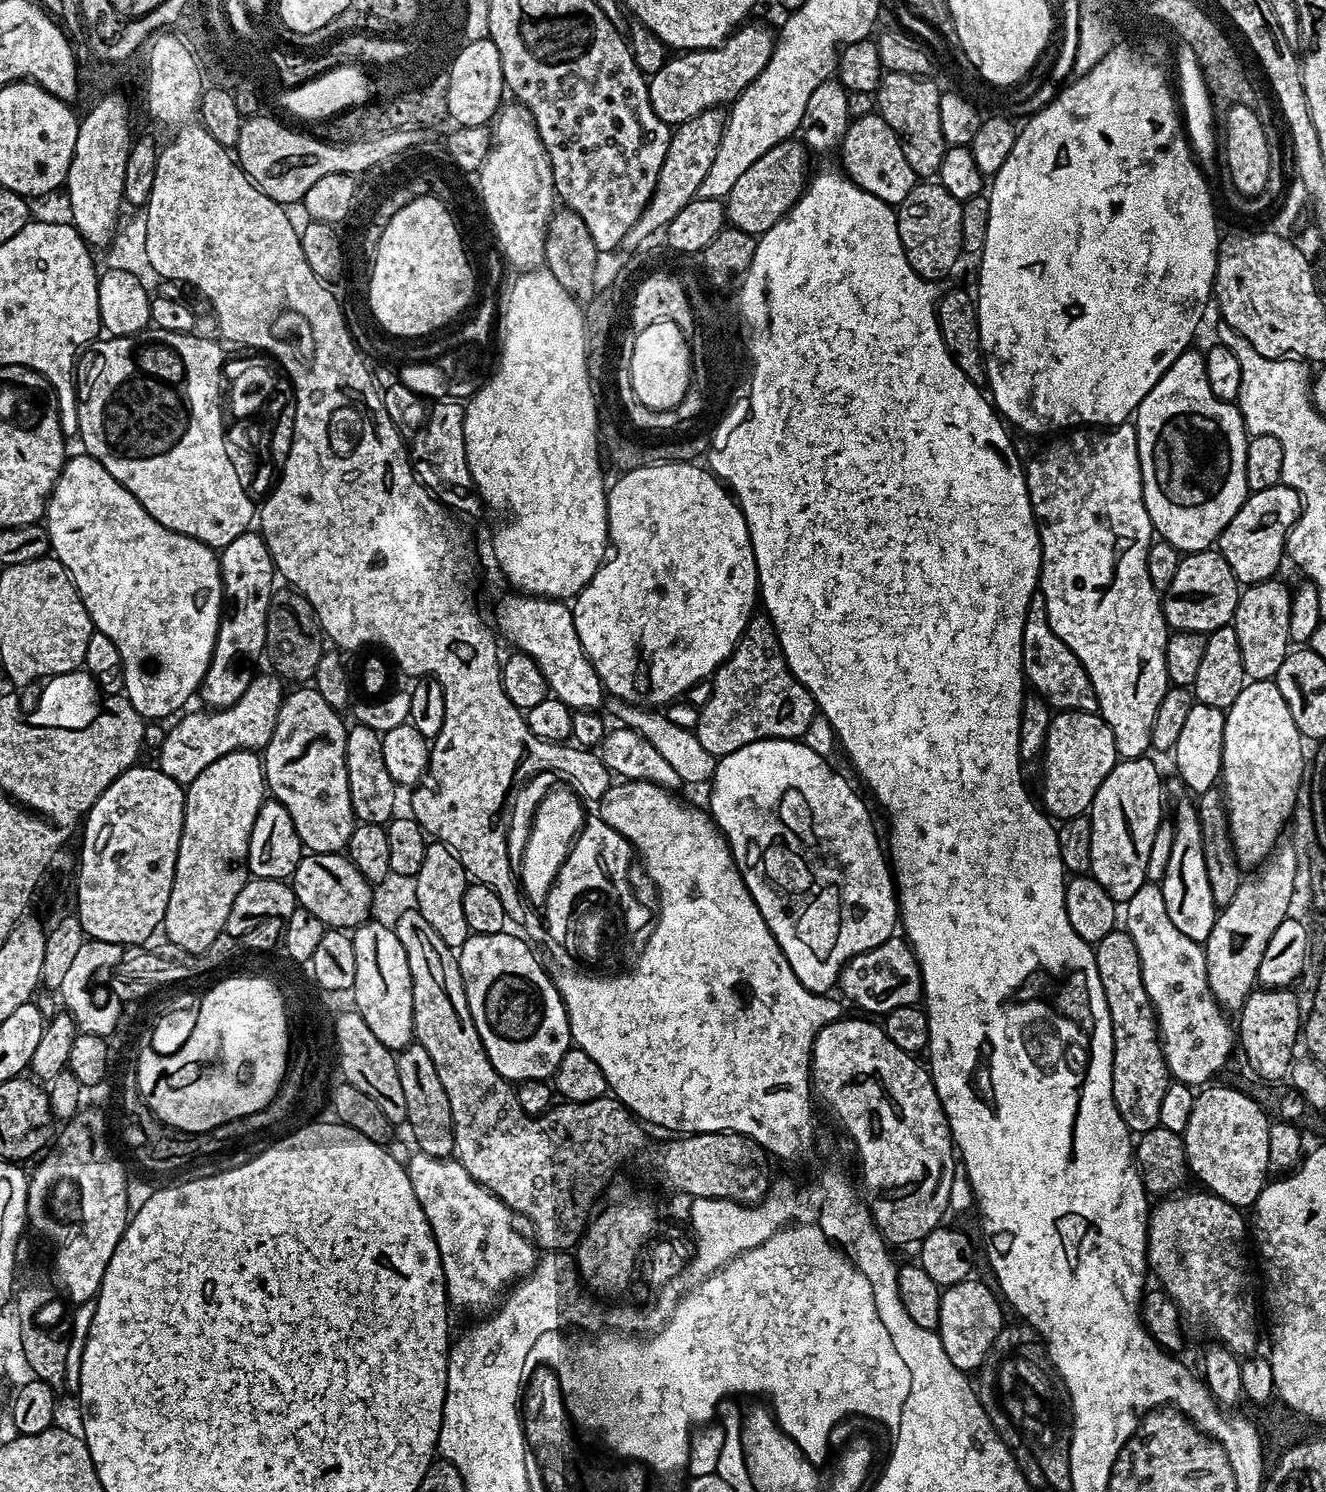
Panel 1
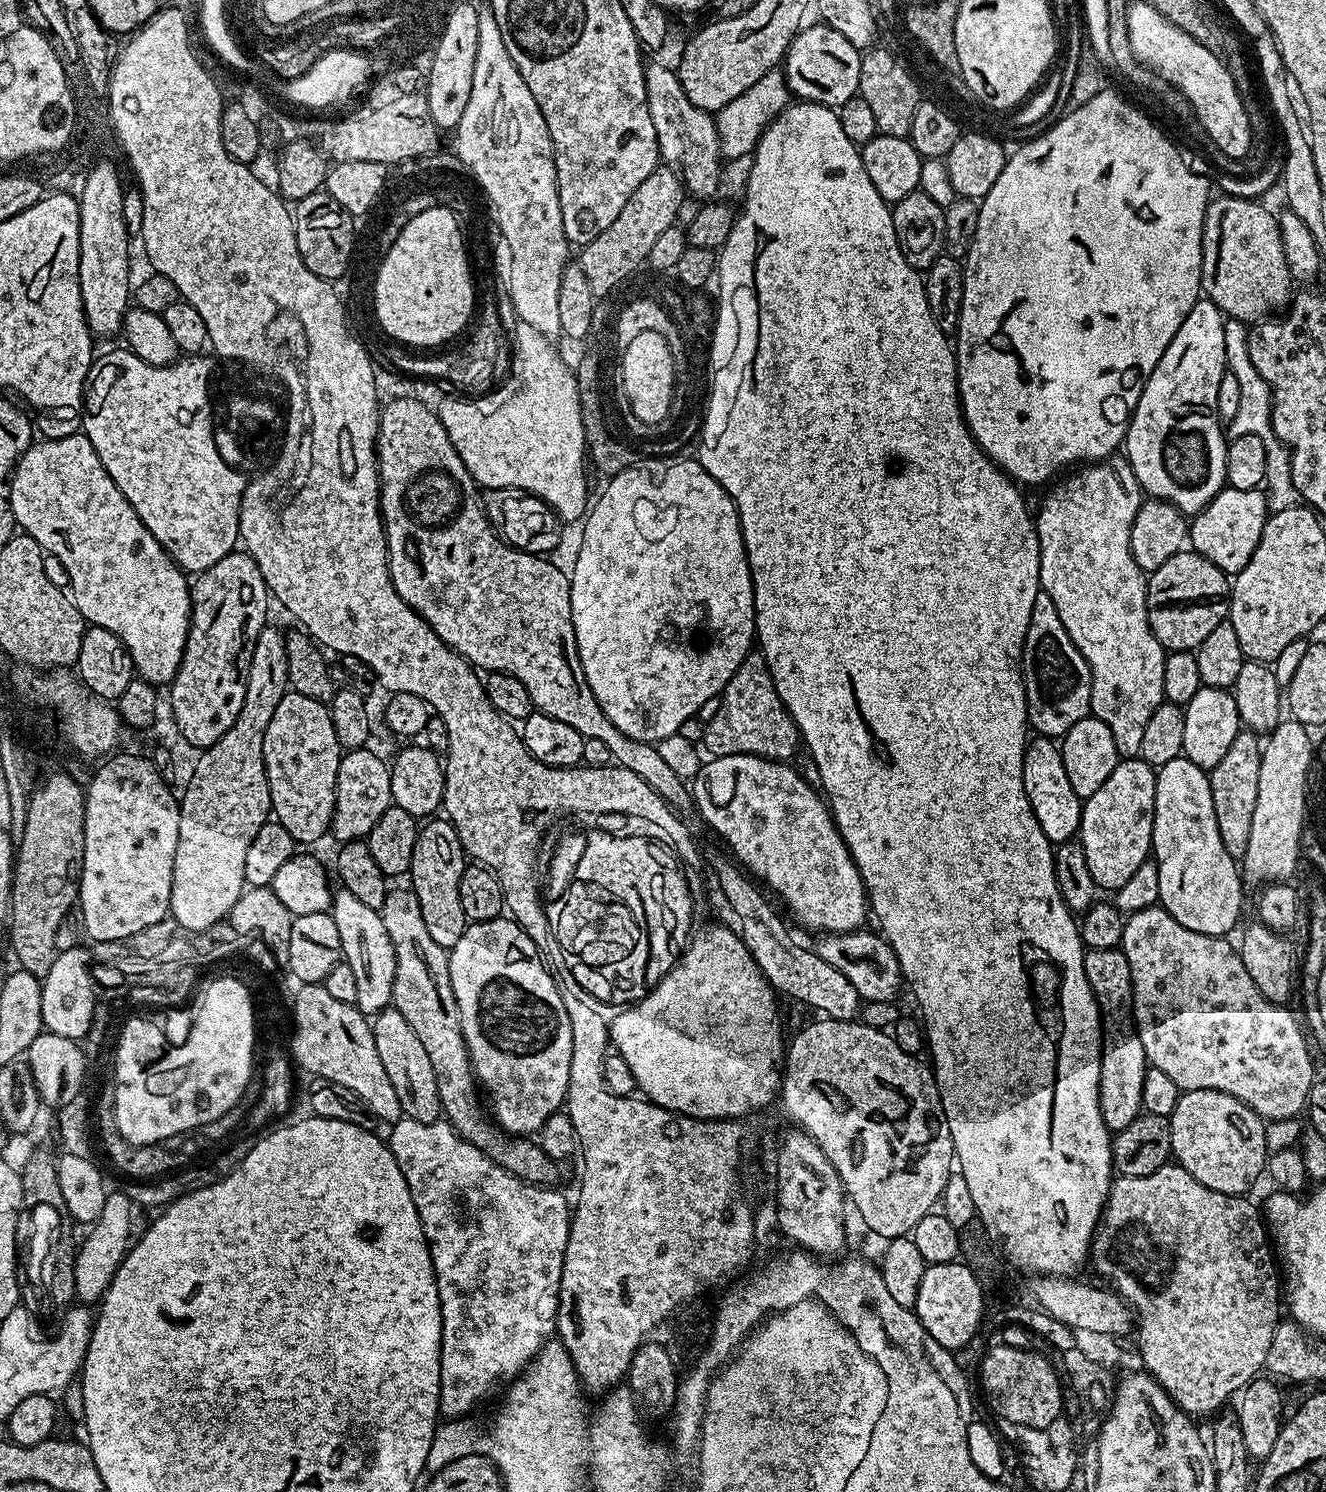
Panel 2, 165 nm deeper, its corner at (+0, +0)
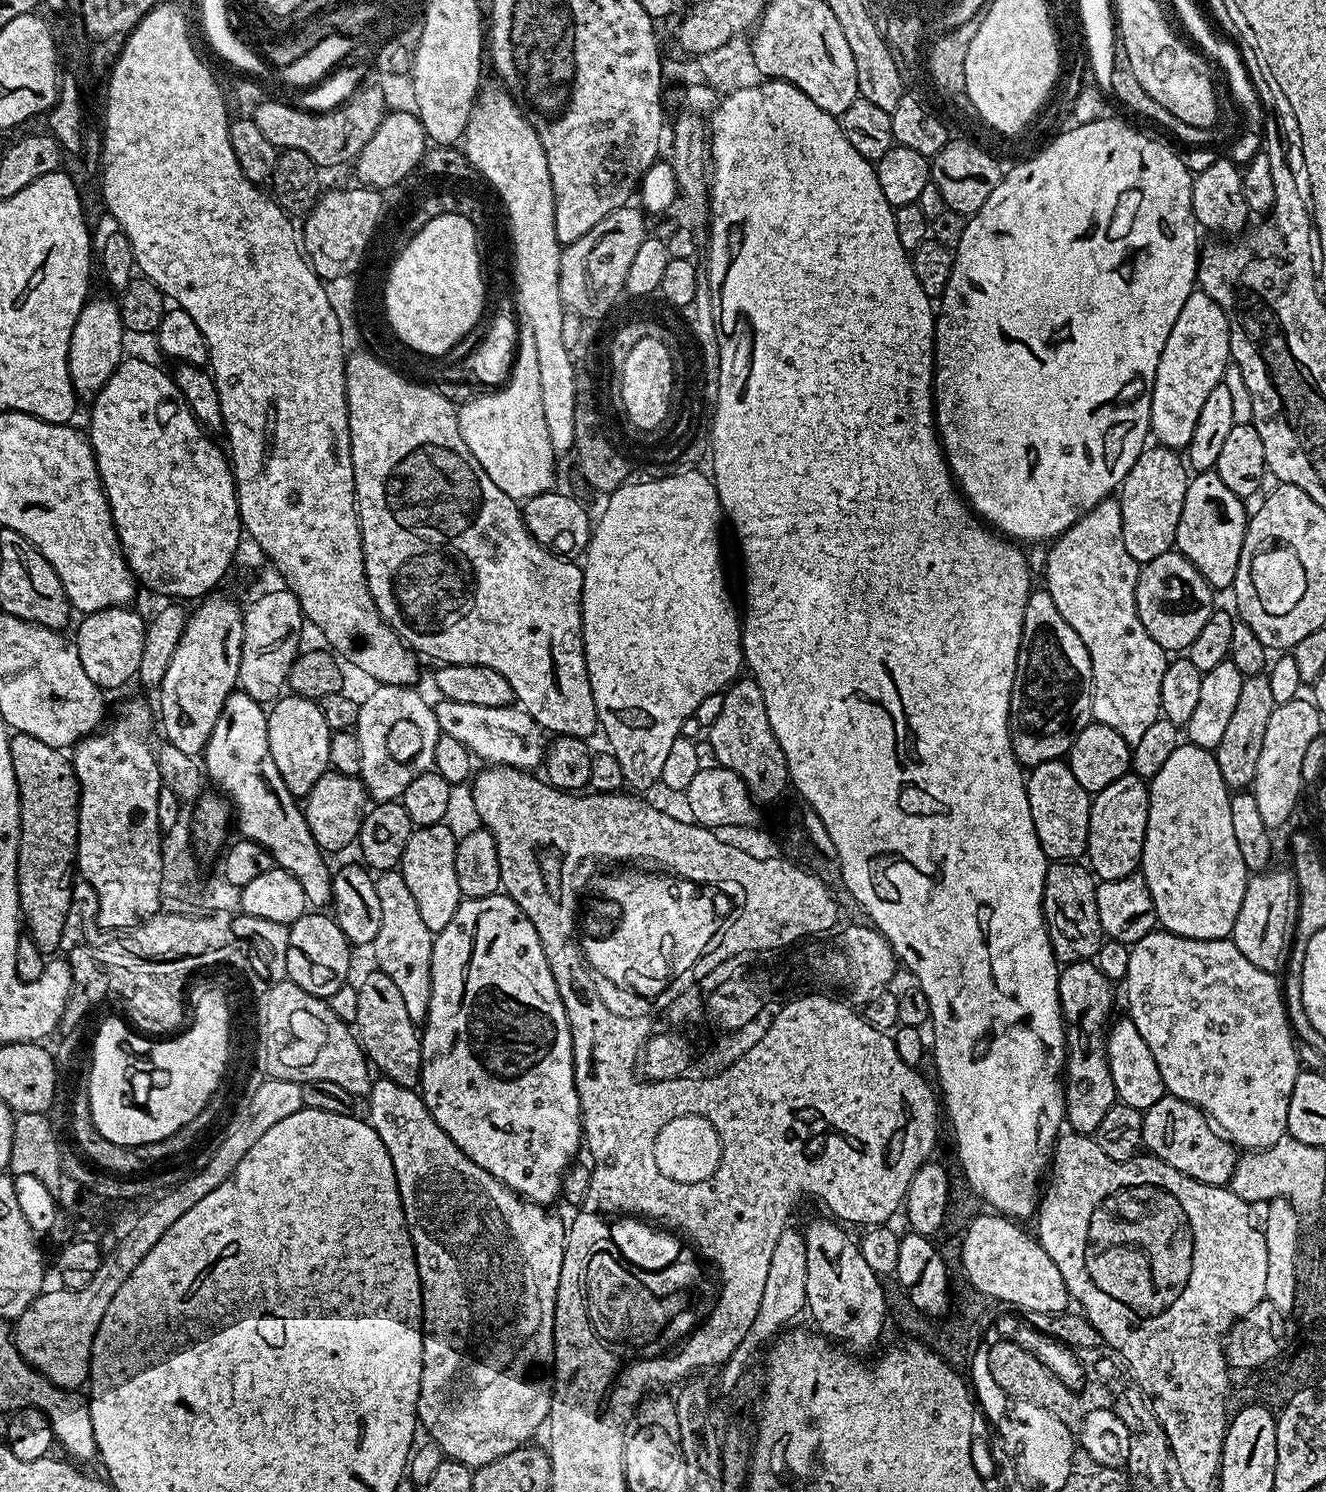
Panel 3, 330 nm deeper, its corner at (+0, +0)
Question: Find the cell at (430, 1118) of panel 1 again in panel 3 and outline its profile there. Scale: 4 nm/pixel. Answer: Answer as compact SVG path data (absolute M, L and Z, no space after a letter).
M379 970L371 971L365 974L364 981L359 981L356 990L358 994L358 1018L354 1025L356 1038L364 1050L364 1055L383 1079L398 1082L398 1086L403 1088L416 1088L422 1070L418 1026L406 1011L406 1001L402 998L397 984L391 980L390 974Z

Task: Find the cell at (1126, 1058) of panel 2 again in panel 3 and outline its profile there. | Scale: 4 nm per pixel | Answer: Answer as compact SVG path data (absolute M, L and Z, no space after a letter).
M1091 959L1065 963L1061 967L1058 994L1068 1034L1064 1115L1067 1127L1072 1127L1069 1129L1073 1133L1082 1136L1095 1134L1098 1126L1102 1126L1102 1118L1106 1118L1108 1111L1118 1103L1114 1078L1110 1076L1106 1043L1106 1029L1113 1019L1112 988L1113 981L1108 980Z

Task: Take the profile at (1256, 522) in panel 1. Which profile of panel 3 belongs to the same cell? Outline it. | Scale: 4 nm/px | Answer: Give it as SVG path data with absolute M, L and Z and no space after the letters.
M1215 470L1196 472L1189 479L1186 490L1186 502L1182 502L1182 518L1178 518L1178 534L1176 535L1175 547L1184 557L1199 570L1202 578L1213 590L1220 588L1231 589L1236 582L1238 574L1238 562L1242 558L1242 542L1246 538L1246 530L1250 519L1249 509L1244 509L1245 501L1222 478L1218 478Z

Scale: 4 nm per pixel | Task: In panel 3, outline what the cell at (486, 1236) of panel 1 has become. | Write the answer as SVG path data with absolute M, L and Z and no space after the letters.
M376 1078L372 1081L372 1090L367 1097L368 1113L366 1119L382 1138L385 1152L390 1154L390 1162L394 1166L396 1185L400 1195L400 1208L404 1211L404 1221L412 1244L416 1248L416 1265L422 1290L422 1318L424 1319L424 1341L422 1342L422 1386L418 1398L418 1424L428 1431L427 1439L440 1447L441 1453L449 1460L457 1460L470 1469L481 1468L494 1458L502 1458L502 1454L510 1454L514 1450L525 1447L536 1431L545 1427L548 1411L552 1405L552 1380L550 1369L553 1367L554 1354L554 1314L556 1313L556 1295L558 1282L562 1274L562 1258L564 1257L564 1241L566 1239L565 1221L560 1221L543 1204L535 1204L533 1200L525 1200L513 1188L507 1188L494 1174L482 1170L478 1162L470 1162L458 1146L434 1122L430 1110L424 1104L416 1088L403 1088L398 1082Z

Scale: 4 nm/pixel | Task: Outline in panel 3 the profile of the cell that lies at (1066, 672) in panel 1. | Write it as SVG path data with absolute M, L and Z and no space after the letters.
M1033 590L1028 595L1026 610L1022 618L1022 642L1018 650L1016 677L1010 698L1010 714L1008 715L1008 733L1016 760L1025 769L1036 768L1042 762L1064 760L1074 746L1078 734L1086 730L1092 719L1092 663L1090 654L1074 634L1074 626L1058 614L1058 606L1054 606L1054 598L1046 590Z

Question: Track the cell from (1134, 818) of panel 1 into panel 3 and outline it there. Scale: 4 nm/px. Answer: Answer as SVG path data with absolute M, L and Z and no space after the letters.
M1135 774L1110 782L1092 796L1087 863L1100 880L1126 878L1140 868L1148 821L1148 784Z

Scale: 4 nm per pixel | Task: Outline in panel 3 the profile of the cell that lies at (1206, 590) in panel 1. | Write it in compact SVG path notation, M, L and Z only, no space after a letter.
M1178 550L1158 554L1140 569L1136 587L1136 613L1146 626L1146 634L1169 654L1183 653L1198 638L1202 626L1214 611L1214 590L1202 574Z

